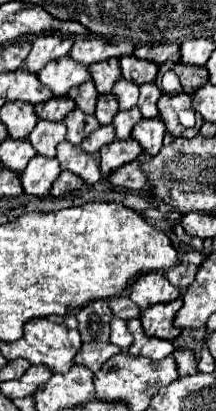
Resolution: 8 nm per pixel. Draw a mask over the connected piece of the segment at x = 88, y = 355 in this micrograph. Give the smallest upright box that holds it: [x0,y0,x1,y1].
[75,343,123,373]

